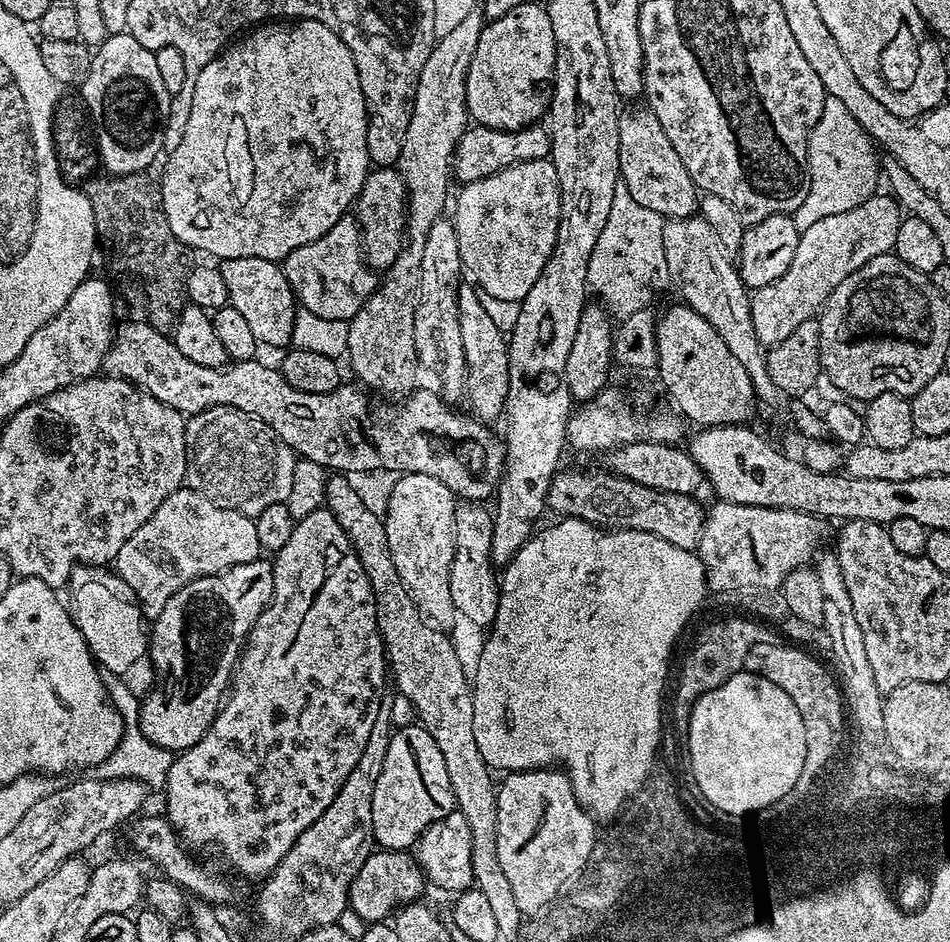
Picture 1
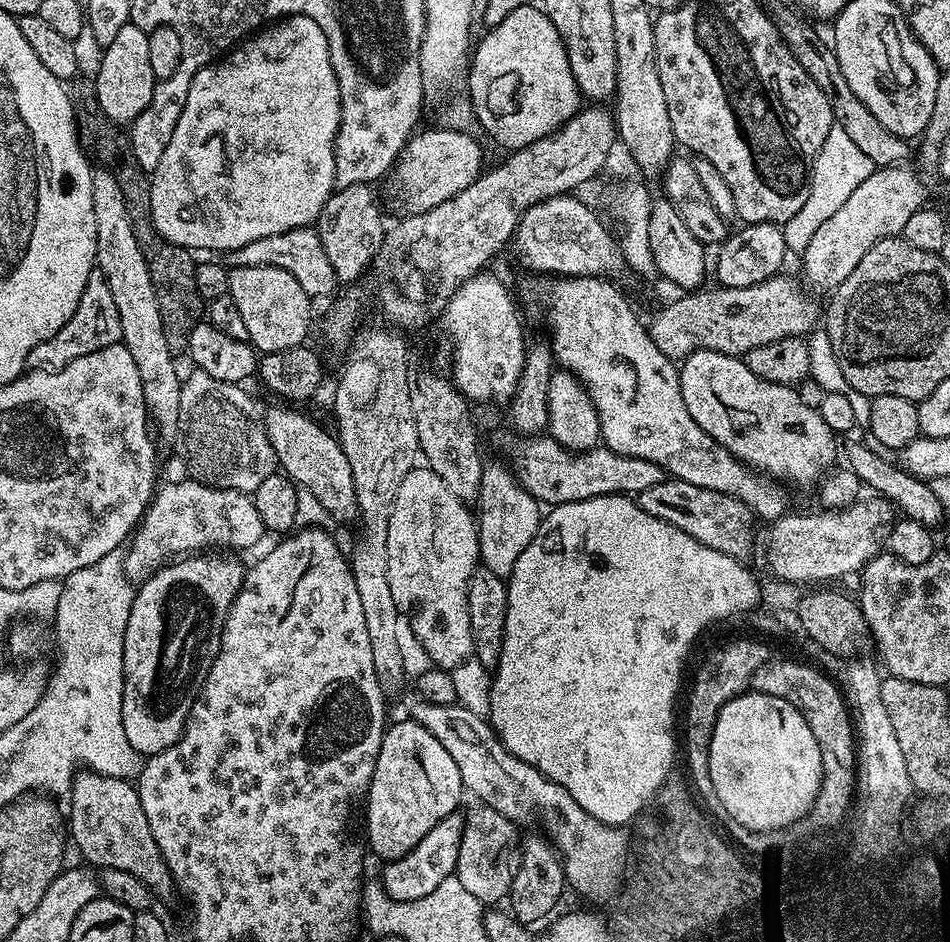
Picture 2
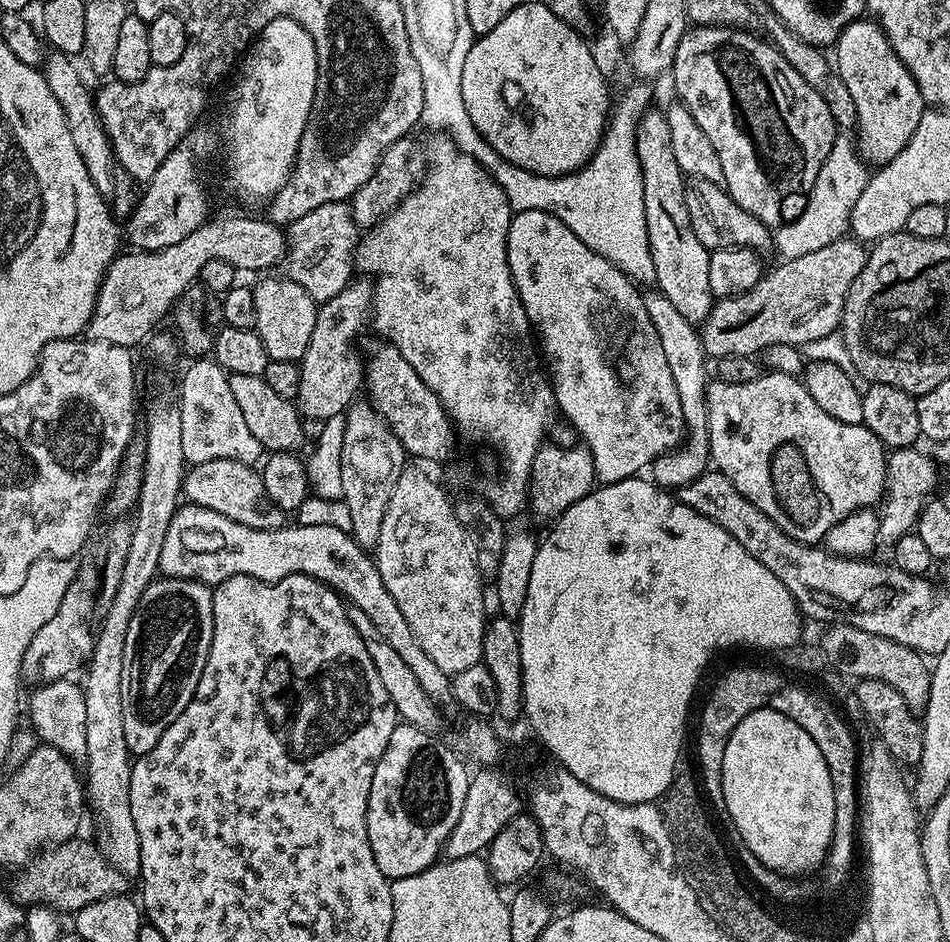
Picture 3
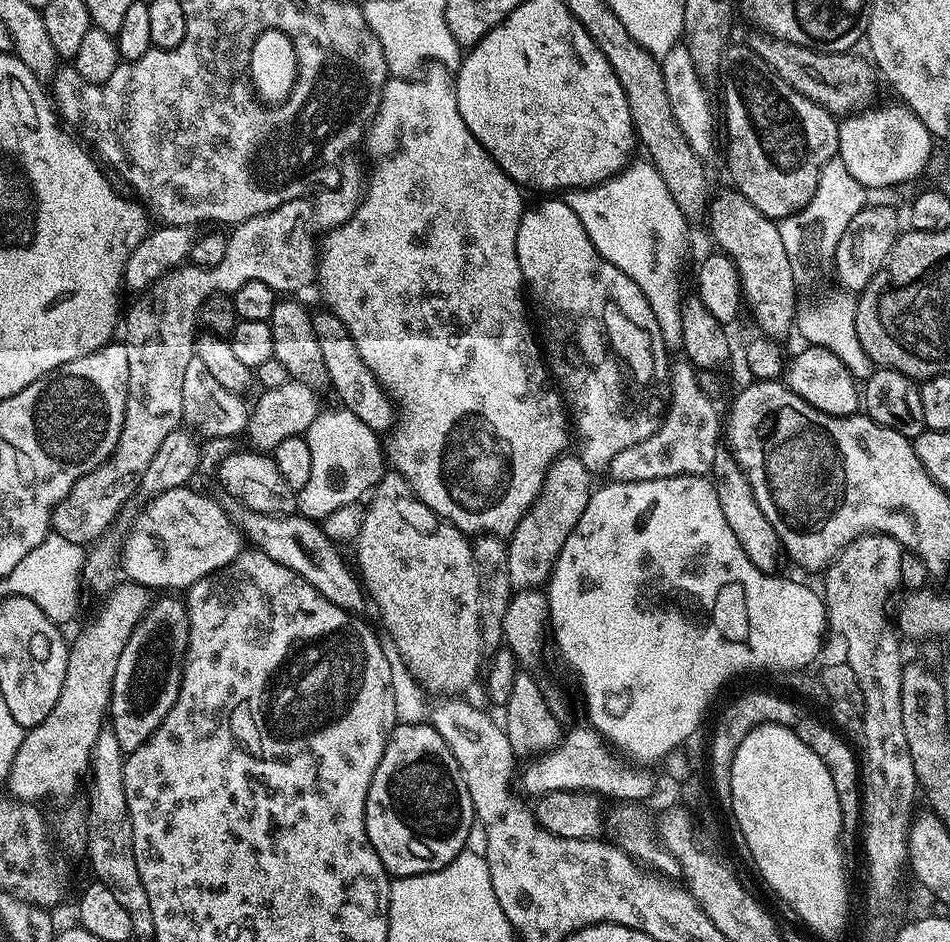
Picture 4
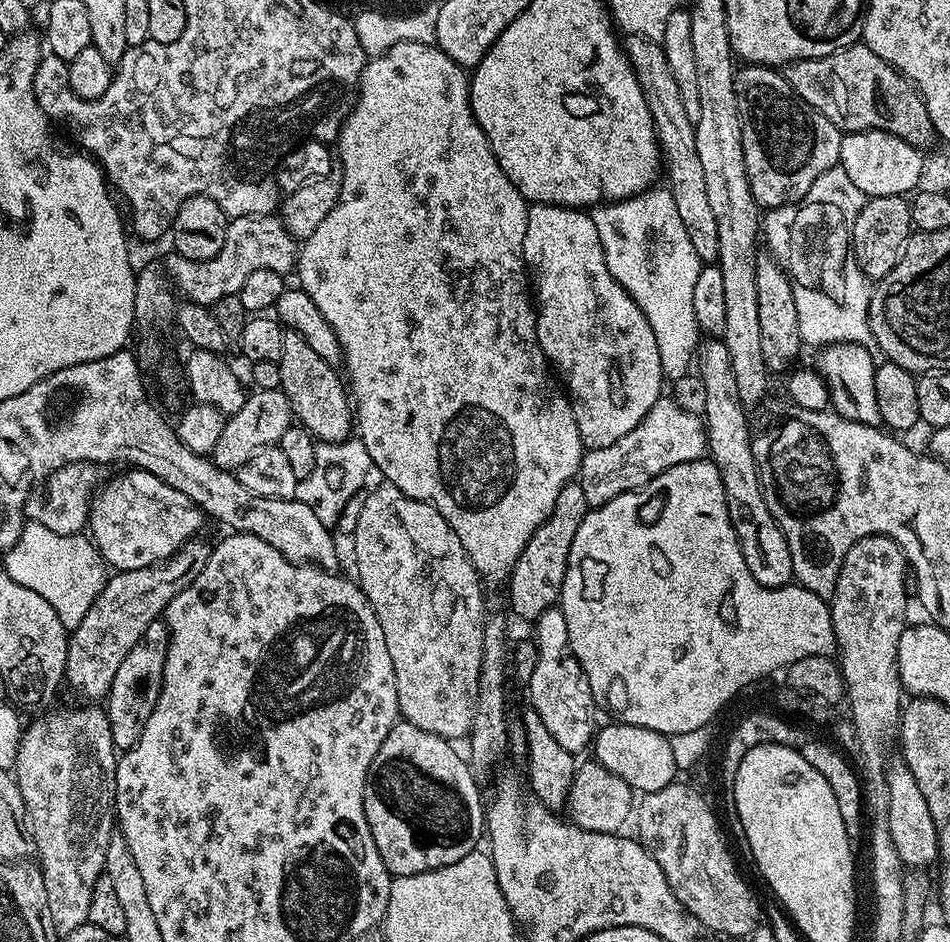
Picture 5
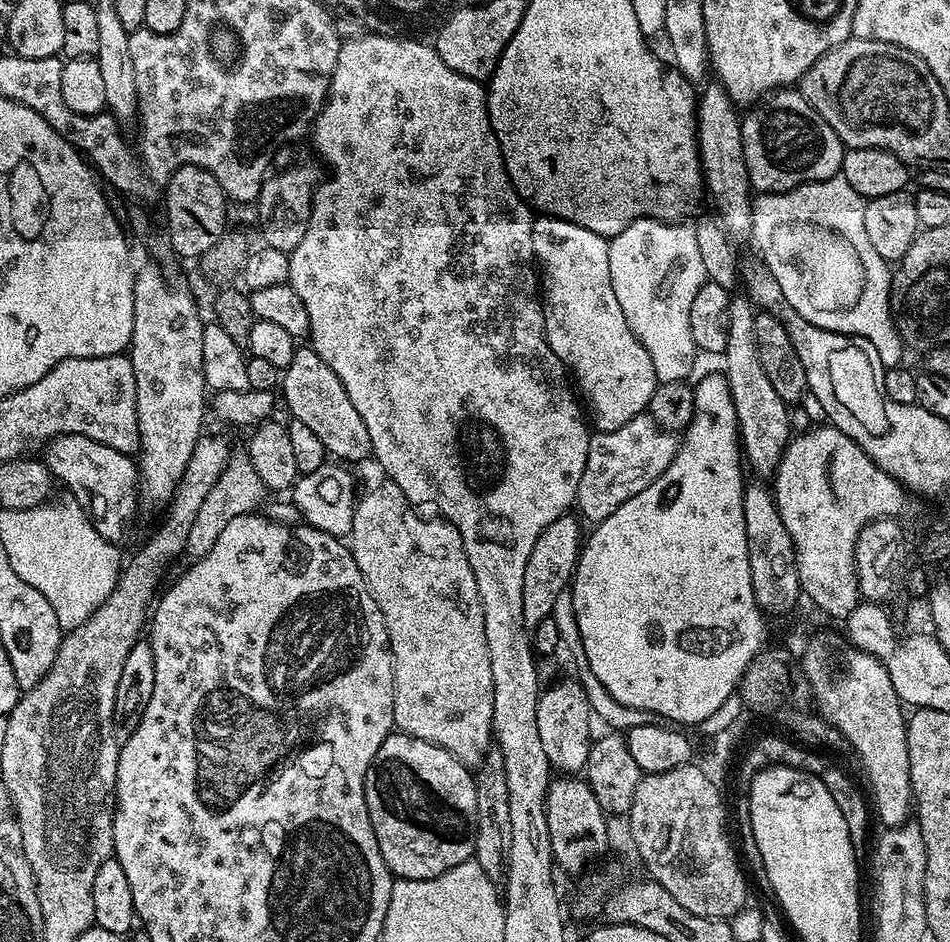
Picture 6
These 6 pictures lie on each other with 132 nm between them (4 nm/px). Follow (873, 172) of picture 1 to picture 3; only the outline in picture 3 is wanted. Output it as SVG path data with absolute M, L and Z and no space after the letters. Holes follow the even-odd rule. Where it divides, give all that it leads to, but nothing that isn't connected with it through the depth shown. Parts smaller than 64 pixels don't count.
M837 135L830 154L826 154L826 162L822 162L822 170L818 170L814 186L806 193L804 209L793 220L791 217L775 229L774 248L781 252L784 260L802 258L802 254L822 250L822 246L841 239L849 231L854 202L858 202L858 194L866 190L870 168L862 159L857 145L853 141L851 144L844 136L847 135Z

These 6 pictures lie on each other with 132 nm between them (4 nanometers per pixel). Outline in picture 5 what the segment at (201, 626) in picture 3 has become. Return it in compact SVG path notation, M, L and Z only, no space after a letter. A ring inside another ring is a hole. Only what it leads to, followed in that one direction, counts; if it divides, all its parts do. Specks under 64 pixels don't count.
M163 619L155 620L150 622L150 626L146 626L146 634L142 634L134 650L126 654L126 662L118 666L118 674L114 674L112 689L108 691L106 697L106 711L110 722L112 745L121 753L129 752L136 745L158 702L167 653L168 626Z

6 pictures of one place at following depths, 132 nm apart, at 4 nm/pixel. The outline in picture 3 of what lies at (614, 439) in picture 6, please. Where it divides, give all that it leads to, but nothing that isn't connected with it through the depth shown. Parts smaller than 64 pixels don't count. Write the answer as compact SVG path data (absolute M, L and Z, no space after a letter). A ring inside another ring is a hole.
M659 290L645 291L643 297L646 314L650 314L650 322L658 334L662 354L666 354L670 374L674 374L674 386L678 386L678 398L682 402L682 414L686 425L686 442L652 461L650 479L653 484L662 489L679 490L682 486L694 482L694 478L701 476L710 464L708 407L706 406L710 372L709 369L708 372L704 369L706 357L697 325L686 322L686 318L682 318L682 314L678 314L678 310L670 302L670 298L666 298Z

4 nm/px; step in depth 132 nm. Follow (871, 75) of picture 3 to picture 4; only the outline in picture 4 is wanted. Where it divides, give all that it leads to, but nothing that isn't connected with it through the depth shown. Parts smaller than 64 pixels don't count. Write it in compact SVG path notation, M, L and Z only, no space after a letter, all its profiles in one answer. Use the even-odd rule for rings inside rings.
M880 104L869 106L839 121L840 133L838 159L846 162L846 170L858 178L865 190L892 188L912 180L928 164L932 156L934 137L922 126L922 122L910 111L907 104Z

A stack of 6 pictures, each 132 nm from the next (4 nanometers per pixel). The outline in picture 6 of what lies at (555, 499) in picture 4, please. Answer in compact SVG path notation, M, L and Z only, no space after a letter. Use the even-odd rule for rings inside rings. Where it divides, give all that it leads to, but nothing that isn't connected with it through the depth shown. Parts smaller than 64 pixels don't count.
M565 514L550 522L550 526L542 530L538 542L534 542L534 550L530 550L530 562L526 562L526 574L522 582L522 618L525 629L536 628L544 616L550 616L554 602L558 602L558 598L569 591L582 547L581 521L573 516Z

